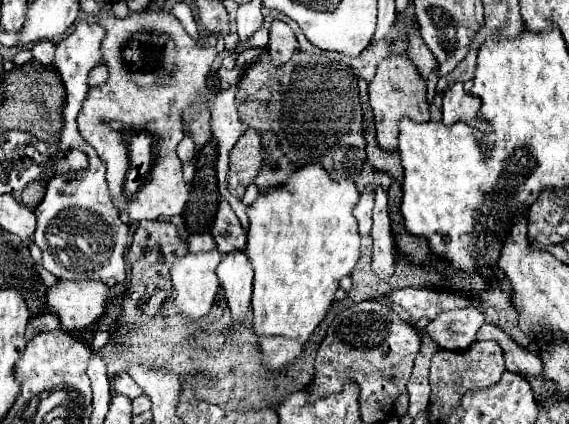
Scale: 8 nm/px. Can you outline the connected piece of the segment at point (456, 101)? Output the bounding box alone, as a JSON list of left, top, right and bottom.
[442,82,482,126]

